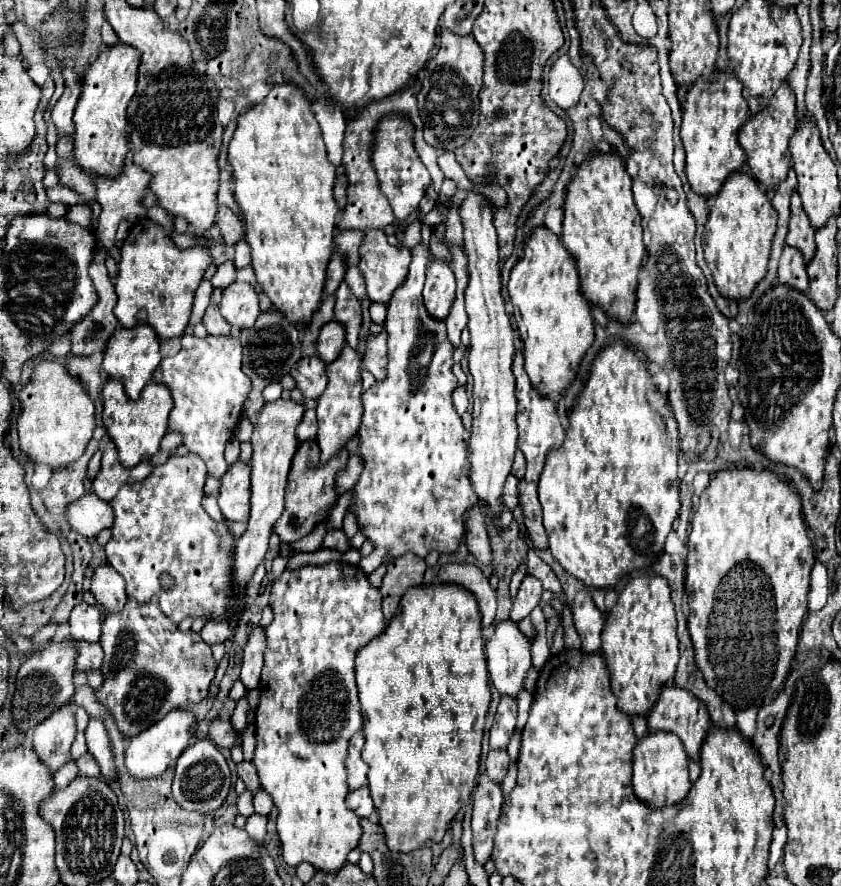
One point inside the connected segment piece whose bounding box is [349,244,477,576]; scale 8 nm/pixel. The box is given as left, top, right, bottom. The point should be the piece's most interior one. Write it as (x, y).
(412, 495)

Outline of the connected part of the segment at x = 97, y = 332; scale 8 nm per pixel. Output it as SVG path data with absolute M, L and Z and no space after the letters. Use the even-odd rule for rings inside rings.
M97 242L95 254L93 254L93 260L91 260L91 266L89 266L89 274L91 274L91 280L93 280L93 286L95 286L95 290L97 290L97 298L99 298L99 300L97 300L95 308L87 312L87 318L81 318L81 320L73 326L75 330L71 330L71 334L73 334L73 346L71 346L71 350L73 350L75 354L81 354L81 356L91 356L91 354L95 354L97 350L105 350L107 340L111 338L111 334L115 332L115 328L117 328L117 324L119 324L117 318L115 318L115 314L113 314L113 308L115 308L115 302L117 302L117 294L115 294L113 282L111 282L109 276L107 276L105 260L107 260L107 250Z

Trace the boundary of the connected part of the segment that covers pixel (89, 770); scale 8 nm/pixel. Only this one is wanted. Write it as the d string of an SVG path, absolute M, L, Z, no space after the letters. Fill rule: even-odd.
M89 752L85 756L81 756L77 760L77 764L79 764L79 776L101 776L99 764L97 764L97 760Z

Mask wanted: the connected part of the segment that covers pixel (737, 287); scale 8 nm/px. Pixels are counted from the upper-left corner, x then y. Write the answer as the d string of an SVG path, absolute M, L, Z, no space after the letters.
M745 172L731 174L721 186L705 224L705 260L711 268L715 286L729 300L749 298L767 274L771 242L777 230L777 214L765 190Z

